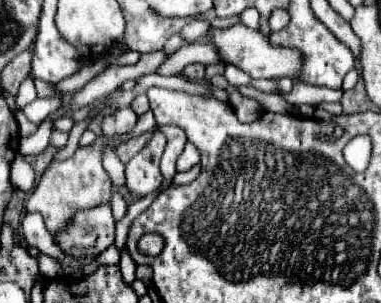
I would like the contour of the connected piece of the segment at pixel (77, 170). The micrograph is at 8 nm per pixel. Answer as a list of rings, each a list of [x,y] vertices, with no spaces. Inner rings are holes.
[[[146,111],[144,115],[138,117],[138,123],[134,127],[132,133],[128,133],[126,137],[120,139],[106,139],[104,135],[96,139],[94,145],[90,147],[78,147],[76,153],[70,159],[64,161],[52,161],[48,165],[48,169],[44,171],[40,183],[36,185],[36,189],[30,193],[28,201],[26,201],[26,211],[28,213],[40,213],[44,217],[46,229],[50,231],[50,235],[58,235],[62,231],[62,227],[66,227],[70,223],[70,219],[74,217],[76,211],[80,209],[90,209],[102,203],[108,203],[112,197],[112,181],[108,177],[108,173],[102,167],[102,145],[110,145],[116,147],[122,141],[128,141],[130,137],[138,137],[146,131],[152,131],[154,127],[158,127],[154,113]]]

